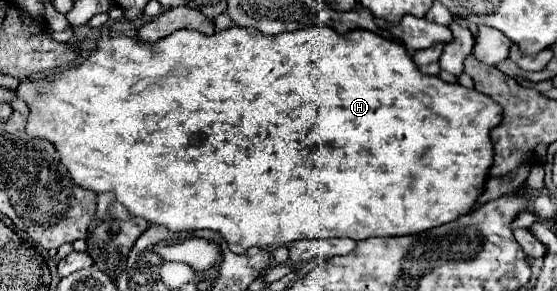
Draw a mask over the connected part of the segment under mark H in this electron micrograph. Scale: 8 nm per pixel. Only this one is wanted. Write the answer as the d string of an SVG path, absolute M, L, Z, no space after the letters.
M238 25L214 35L204 35L194 29L178 29L154 43L142 43L126 36L103 35L82 65L64 69L62 73L40 81L24 79L16 91L30 107L26 133L30 137L48 139L56 147L62 165L78 187L90 189L94 193L114 191L118 201L134 217L164 225L170 231L218 231L234 253L244 253L250 247L290 245L292 241L304 237L350 237L360 241L368 237L412 235L466 215L476 207L476 199L484 191L488 167L492 165L494 157L488 133L490 127L498 125L502 117L500 105L486 95L476 93L474 89L466 89L458 83L444 83L440 77L420 73L404 45L382 39L380 35L367 30L356 29L341 34L326 25L314 25L272 37L256 31L254 27L244 29Z

